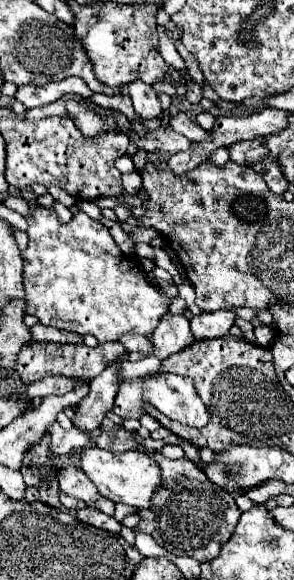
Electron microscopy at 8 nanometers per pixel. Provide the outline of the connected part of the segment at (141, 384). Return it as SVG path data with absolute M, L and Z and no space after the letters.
M165 373L165 375L149 375L145 379L133 379L133 381L125 381L119 385L117 389L117 397L115 397L115 405L113 411L123 417L123 419L139 419L145 411L143 411L143 401L149 401L153 407L157 407L165 417L175 419L183 425L189 427L205 427L209 423L209 411L205 407L205 403L201 401L201 397L195 391L193 379L191 377L183 377L183 375L173 375L173 373Z

